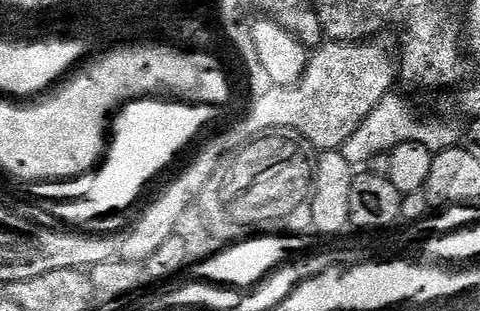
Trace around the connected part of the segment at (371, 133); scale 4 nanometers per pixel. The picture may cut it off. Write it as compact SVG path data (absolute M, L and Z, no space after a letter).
M396 94L384 97L380 104L364 119L359 128L342 146L341 151L347 162L351 162L355 168L366 165L371 158L378 153L390 153L395 147L407 143L423 144L432 154L456 147L461 140L460 127L457 128L446 119L437 118L435 122L425 122L415 116L400 100Z

